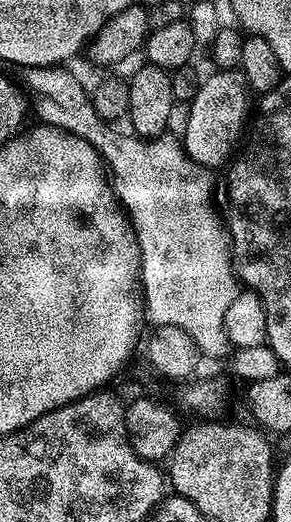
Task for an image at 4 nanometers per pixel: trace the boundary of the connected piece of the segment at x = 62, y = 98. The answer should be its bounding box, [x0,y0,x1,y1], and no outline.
[22,64,241,358]

